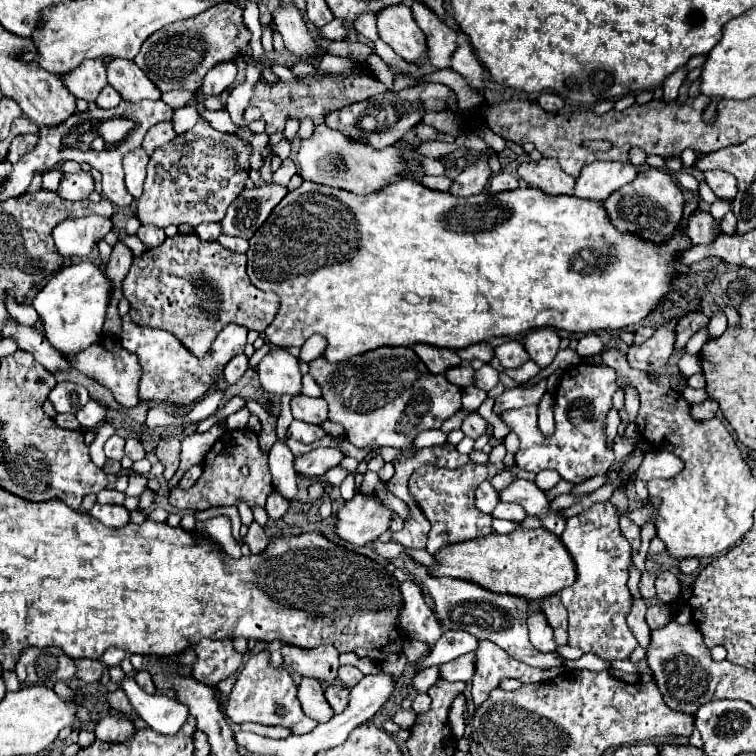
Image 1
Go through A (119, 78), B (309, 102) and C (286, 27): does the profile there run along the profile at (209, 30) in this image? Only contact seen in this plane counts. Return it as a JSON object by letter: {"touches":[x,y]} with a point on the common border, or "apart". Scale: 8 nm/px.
{"A":{"touches":[147,76]},"B":"apart","C":"apart"}

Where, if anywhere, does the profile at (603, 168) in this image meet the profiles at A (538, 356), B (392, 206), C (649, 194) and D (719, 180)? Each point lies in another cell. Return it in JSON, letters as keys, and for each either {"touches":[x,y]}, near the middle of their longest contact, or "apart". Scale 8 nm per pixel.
{"A":"apart","B":{"touches":[587,199]},"C":{"touches":[621,186]},"D":"apart"}

